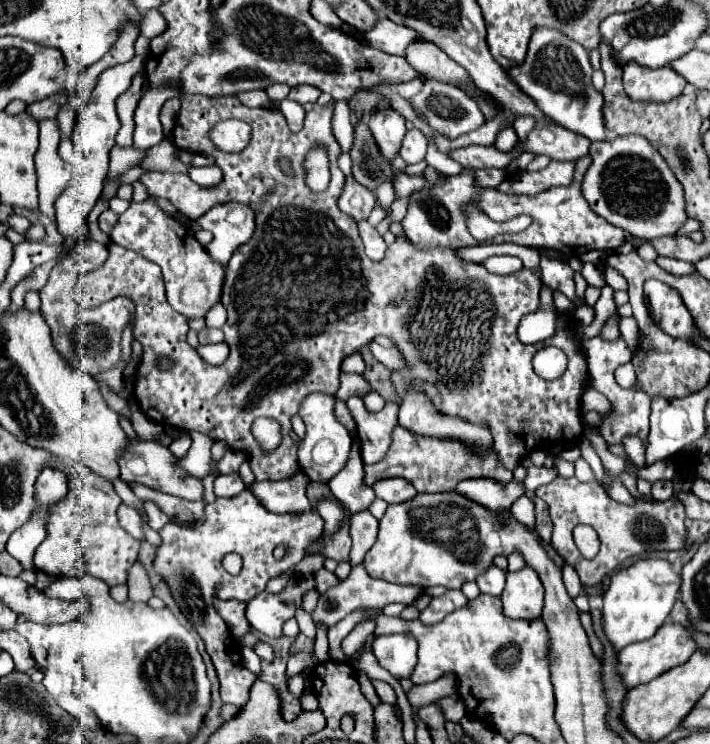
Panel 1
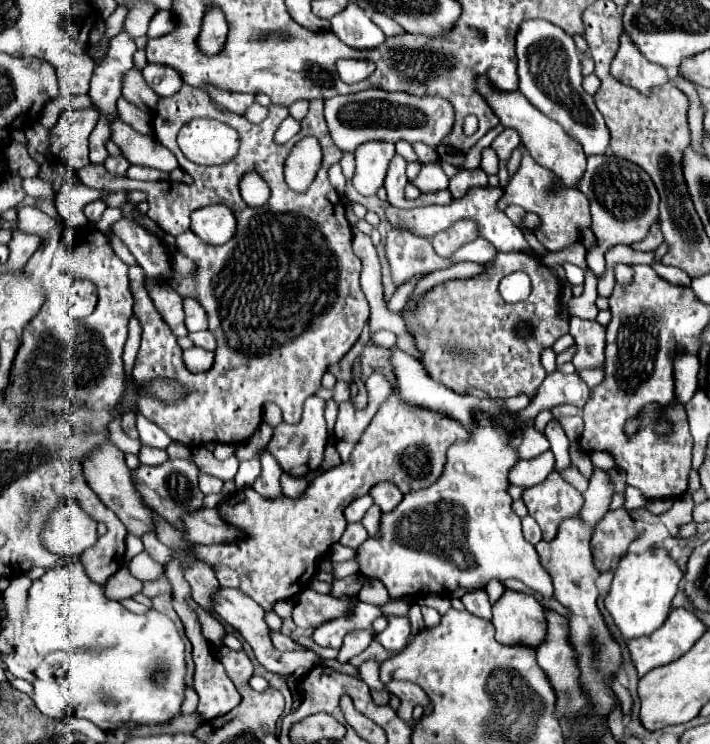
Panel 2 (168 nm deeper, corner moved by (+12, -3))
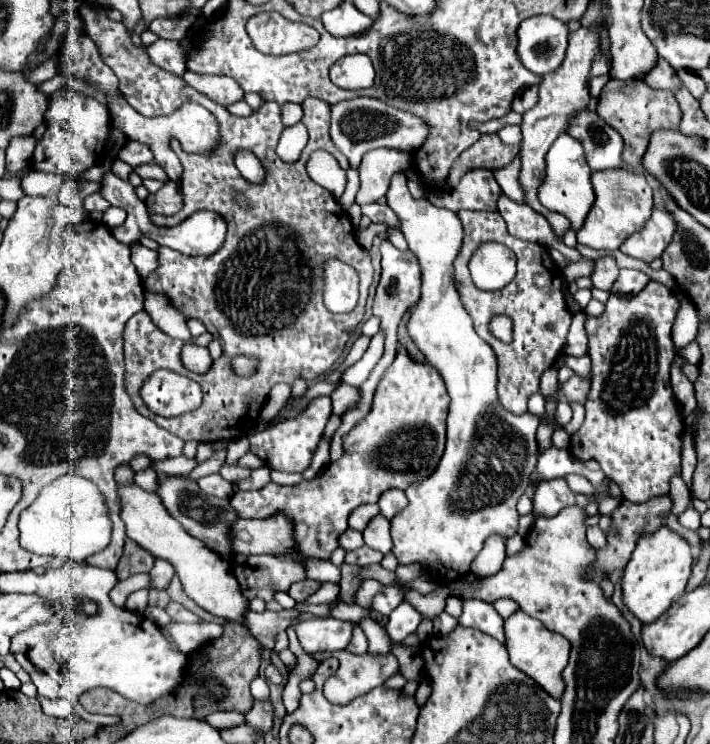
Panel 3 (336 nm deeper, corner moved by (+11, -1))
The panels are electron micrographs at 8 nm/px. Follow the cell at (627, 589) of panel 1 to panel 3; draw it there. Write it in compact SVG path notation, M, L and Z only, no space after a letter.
M661 526L653 534L641 536L637 540L637 548L633 550L629 564L625 566L625 574L621 580L625 606L643 624L655 622L671 606L671 602L685 592L685 584L689 580L691 566L693 566L691 546L677 532L669 530L667 526Z

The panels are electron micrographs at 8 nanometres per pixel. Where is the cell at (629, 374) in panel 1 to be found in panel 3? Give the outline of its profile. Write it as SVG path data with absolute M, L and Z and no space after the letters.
M565 356L565 366L569 366L573 372L579 372L581 376L591 376L591 358L589 356Z

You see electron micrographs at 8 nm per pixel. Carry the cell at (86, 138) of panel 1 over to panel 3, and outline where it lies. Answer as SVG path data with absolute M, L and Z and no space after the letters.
M71 86L61 88L49 94L45 122L47 130L39 138L31 158L33 170L47 174L67 174L69 178L79 180L81 174L105 154L105 142L109 140L109 108L99 100L89 98Z

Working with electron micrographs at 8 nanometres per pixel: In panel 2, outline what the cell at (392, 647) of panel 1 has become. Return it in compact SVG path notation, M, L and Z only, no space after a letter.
M388 616L388 628L384 632L380 632L376 638L380 640L380 644L398 654L400 650L404 650L406 642L410 636L410 624L408 618L400 618L400 616Z

